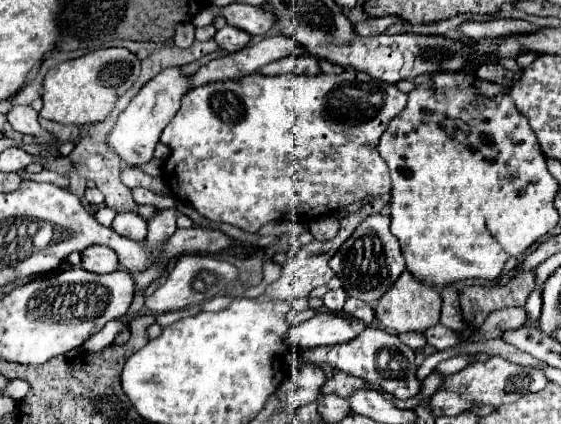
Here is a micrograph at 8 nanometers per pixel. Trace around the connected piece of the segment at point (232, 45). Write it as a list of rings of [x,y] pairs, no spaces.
[[[224,26],[222,30],[216,32],[214,40],[222,50],[236,52],[236,50],[242,50],[250,42],[250,36],[244,30],[238,30],[238,28],[232,28],[232,26]]]

